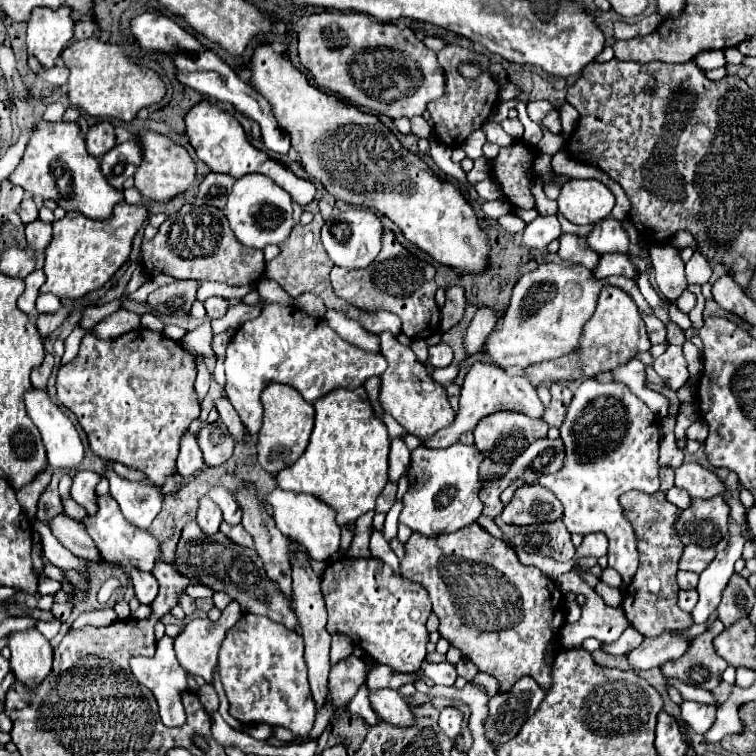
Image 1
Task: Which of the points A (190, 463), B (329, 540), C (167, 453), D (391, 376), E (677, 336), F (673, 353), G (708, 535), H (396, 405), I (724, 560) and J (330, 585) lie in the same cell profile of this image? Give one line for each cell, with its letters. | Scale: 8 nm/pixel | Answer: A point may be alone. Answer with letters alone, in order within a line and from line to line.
A
B
C
D H
E
F
G
I
J

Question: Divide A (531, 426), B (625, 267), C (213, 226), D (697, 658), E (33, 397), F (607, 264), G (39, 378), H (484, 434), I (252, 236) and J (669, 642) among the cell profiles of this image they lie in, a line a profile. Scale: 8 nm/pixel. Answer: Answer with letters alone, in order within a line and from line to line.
A H
B F
C
D
E
G
I
J

